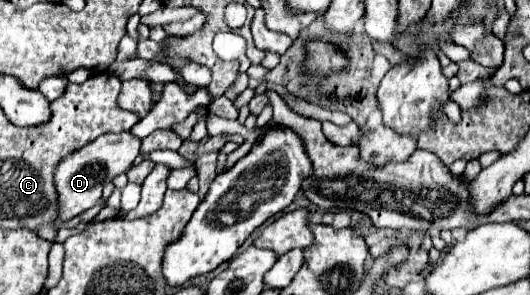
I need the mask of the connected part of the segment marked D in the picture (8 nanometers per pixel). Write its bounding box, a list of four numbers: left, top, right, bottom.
[56,132,140,220]

